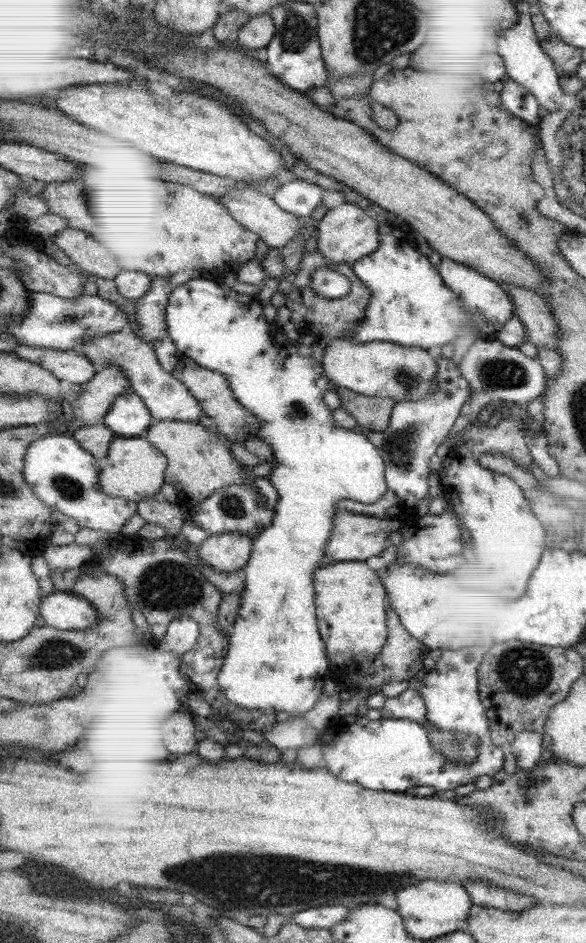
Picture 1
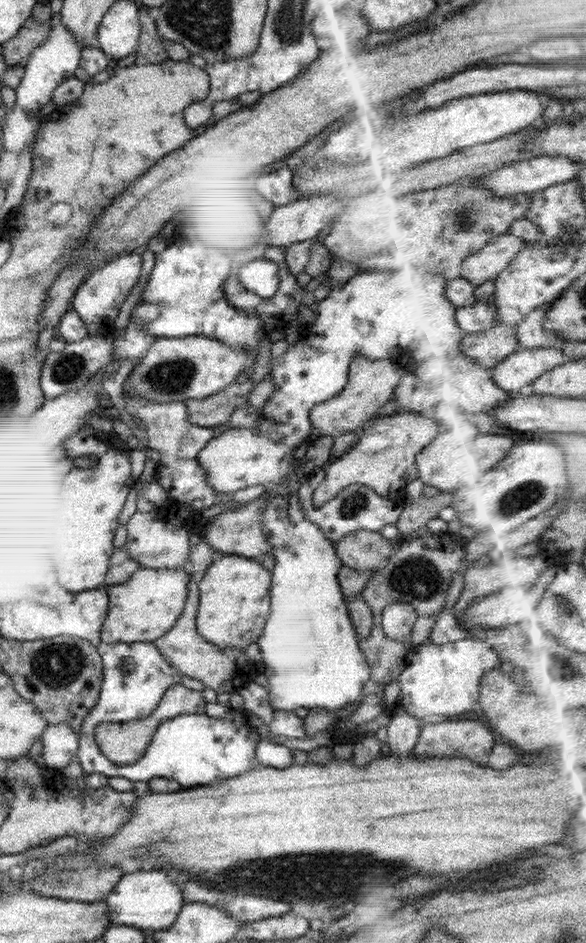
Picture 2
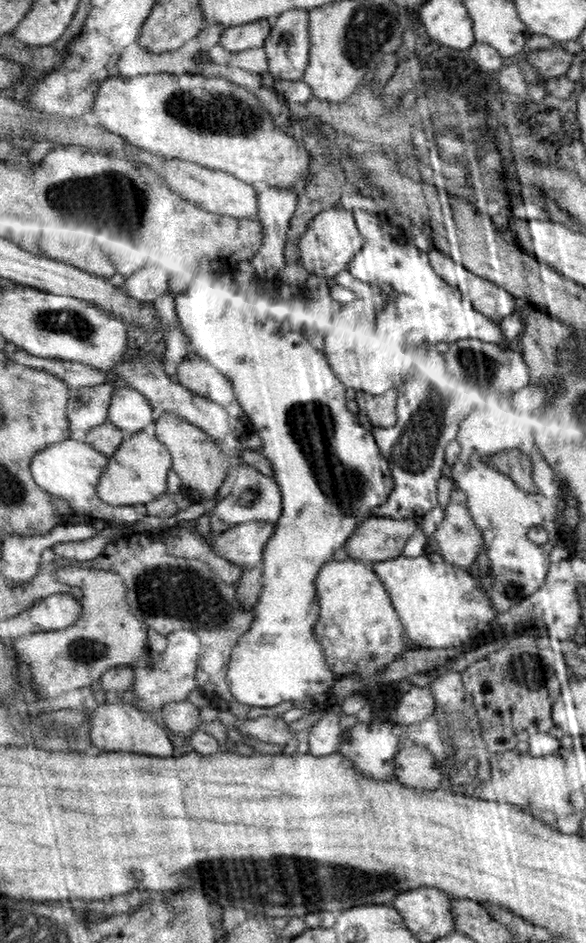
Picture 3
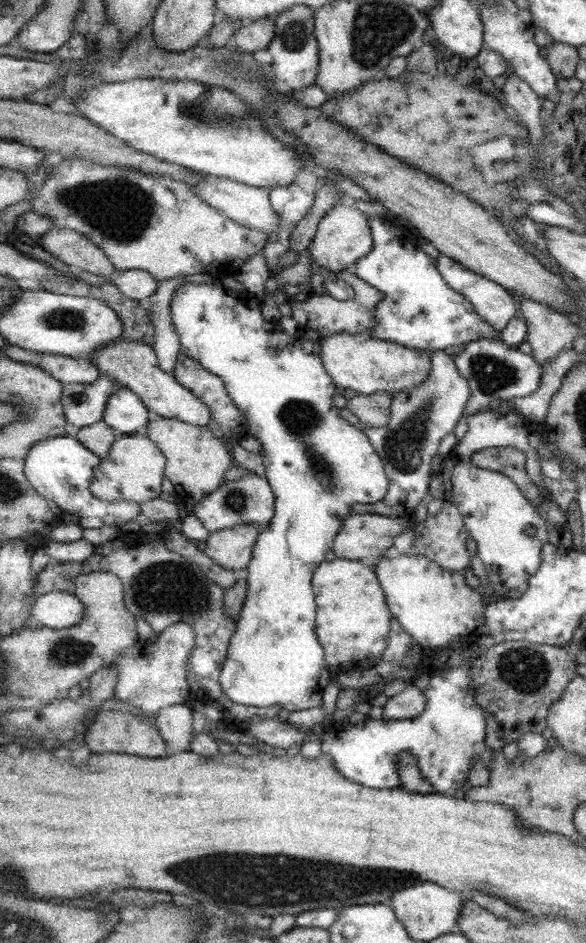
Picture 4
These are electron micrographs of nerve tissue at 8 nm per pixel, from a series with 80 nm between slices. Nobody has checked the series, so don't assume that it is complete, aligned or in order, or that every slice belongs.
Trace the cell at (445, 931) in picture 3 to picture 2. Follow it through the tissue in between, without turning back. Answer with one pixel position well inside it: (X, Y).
(147, 900)

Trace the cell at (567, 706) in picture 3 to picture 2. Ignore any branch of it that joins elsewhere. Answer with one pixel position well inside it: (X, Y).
(12, 725)

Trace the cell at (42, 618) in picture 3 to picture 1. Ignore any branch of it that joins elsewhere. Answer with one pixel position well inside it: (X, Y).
(62, 611)

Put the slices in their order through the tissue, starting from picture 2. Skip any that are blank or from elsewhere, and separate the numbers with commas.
2, 1, 4, 3

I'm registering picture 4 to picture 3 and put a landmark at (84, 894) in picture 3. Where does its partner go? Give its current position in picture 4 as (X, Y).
(77, 892)

